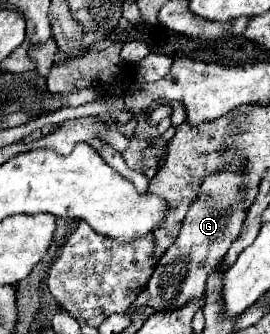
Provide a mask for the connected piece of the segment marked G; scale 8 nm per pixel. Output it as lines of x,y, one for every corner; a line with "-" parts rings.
234,166
206,176
198,200
188,210
180,234
174,244
166,250
154,268
152,278
146,284
148,306
156,312
180,310
190,302
198,302
204,296
204,278
208,270
214,270
216,264
226,256
230,244
240,236
244,222
244,208
240,206
240,186
242,180
234,174

